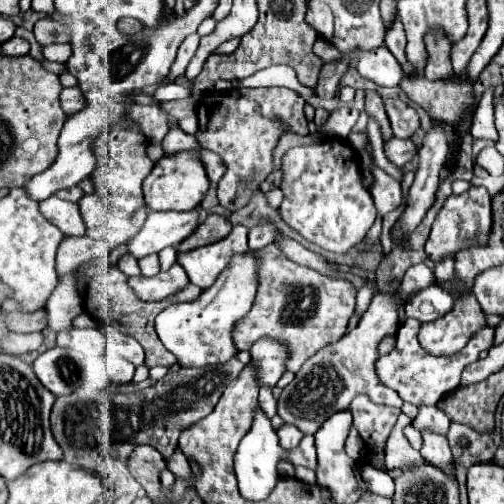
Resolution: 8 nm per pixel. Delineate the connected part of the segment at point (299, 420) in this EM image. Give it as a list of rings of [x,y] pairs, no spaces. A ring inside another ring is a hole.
[[[415,264],[405,272],[403,282],[395,292],[391,294],[377,292],[357,328],[353,328],[341,340],[325,346],[315,356],[311,356],[307,364],[303,364],[303,368],[295,374],[295,380],[287,388],[283,388],[277,404],[277,414],[283,418],[283,422],[295,424],[303,434],[315,434],[317,426],[321,426],[327,418],[331,418],[333,412],[345,410],[351,404],[351,398],[357,394],[369,394],[369,398],[375,404],[401,408],[403,402],[399,394],[377,380],[373,364],[379,356],[377,344],[381,342],[383,336],[395,332],[399,322],[399,310],[411,300],[411,296],[433,284],[437,284],[437,278],[431,272],[431,268],[425,264]],[[337,348],[345,348],[345,352],[339,354]]]

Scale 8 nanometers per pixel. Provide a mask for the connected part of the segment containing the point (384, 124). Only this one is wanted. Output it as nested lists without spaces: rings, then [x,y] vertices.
[[[375,90],[365,92],[365,112],[381,124],[383,140],[393,138],[393,132],[391,132],[391,126],[389,126],[389,120],[387,120],[387,112],[385,112],[385,106],[383,106],[383,98]]]

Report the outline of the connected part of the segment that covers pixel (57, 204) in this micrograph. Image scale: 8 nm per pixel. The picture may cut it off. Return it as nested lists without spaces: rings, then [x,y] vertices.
[[[49,196],[39,204],[43,216],[53,222],[65,236],[83,236],[85,222],[81,218],[79,206],[75,202],[61,200],[57,196]]]

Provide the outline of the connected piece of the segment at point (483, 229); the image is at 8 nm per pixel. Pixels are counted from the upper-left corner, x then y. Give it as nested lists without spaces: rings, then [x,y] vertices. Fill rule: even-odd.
[[[471,186],[463,194],[447,196],[443,208],[439,210],[433,222],[429,240],[425,244],[425,252],[433,262],[437,262],[447,254],[455,254],[467,248],[467,238],[475,244],[485,244],[489,232],[491,232],[491,196],[485,186]]]

